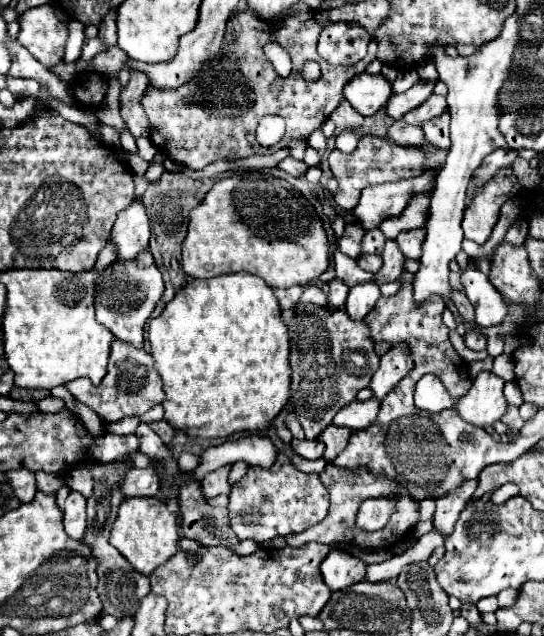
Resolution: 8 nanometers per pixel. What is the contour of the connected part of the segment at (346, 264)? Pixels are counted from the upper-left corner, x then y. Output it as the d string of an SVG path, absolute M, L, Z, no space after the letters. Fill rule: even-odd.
M337 245L333 255L333 264L336 277L341 279L350 288L373 280L373 273L363 271L358 266L357 261L341 253Z

